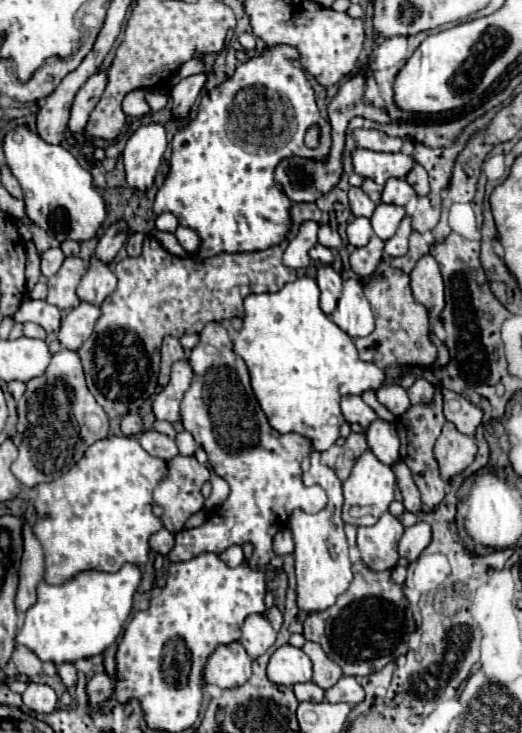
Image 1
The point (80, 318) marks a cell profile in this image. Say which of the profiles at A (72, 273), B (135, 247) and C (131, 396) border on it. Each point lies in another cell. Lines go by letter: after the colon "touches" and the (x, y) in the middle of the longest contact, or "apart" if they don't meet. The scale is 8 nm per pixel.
A: touches (73, 307)
B: apart
C: touches (93, 328)

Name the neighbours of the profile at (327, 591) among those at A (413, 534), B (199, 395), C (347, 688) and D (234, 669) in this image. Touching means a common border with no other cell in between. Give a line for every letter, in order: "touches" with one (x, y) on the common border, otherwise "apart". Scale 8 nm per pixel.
A: apart
B: touches (304, 510)
C: apart
D: apart

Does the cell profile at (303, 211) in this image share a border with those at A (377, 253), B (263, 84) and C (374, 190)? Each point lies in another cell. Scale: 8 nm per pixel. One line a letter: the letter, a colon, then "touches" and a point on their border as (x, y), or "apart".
A: apart
B: touches (289, 218)
C: apart

